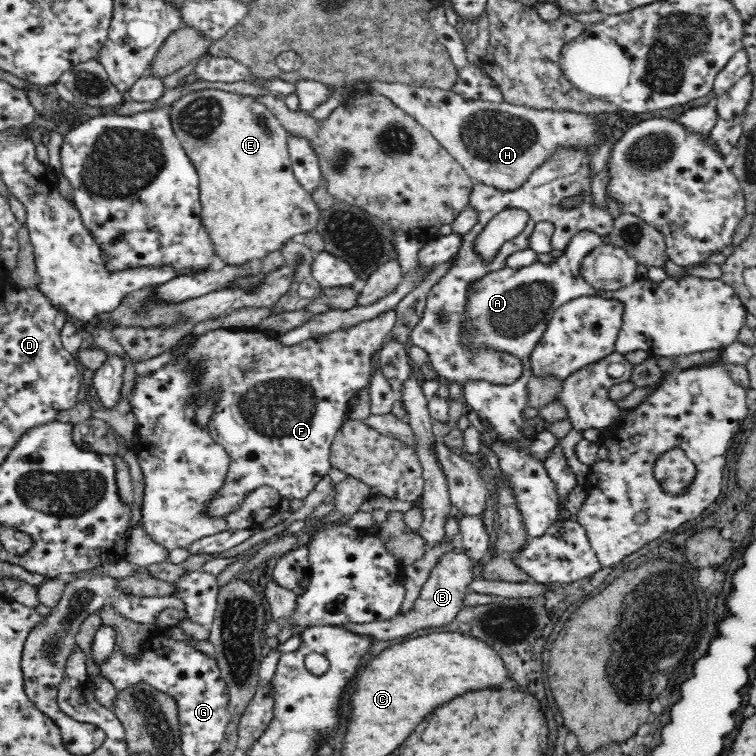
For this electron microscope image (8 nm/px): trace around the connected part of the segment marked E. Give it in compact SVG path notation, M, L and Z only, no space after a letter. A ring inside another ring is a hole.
M204 89L189 92L175 100L169 110L170 122L172 128L180 139L181 145L197 170L199 176L199 199L201 202L201 221L205 231L212 241L215 255L230 266L242 266L246 262L261 262L262 259L274 250L280 250L288 240L291 240L296 234L306 234L310 230L315 230L319 223L321 210L316 206L315 199L312 195L300 185L294 171L291 167L291 159L288 152L287 140L289 134L281 125L281 122L259 102L258 98L252 96L242 96L237 93L229 93L220 89Z

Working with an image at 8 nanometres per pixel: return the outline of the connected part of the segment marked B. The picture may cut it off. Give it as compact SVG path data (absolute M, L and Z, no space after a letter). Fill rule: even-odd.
M450 550L443 554L443 556L436 563L436 566L431 570L428 580L424 583L419 597L414 601L414 606L407 613L397 614L395 617L383 621L368 622L366 624L355 624L350 622L342 624L342 627L360 635L368 635L374 640L399 640L418 632L422 628L432 628L446 626L454 622L457 614L464 606L464 596L469 592L468 584L472 582L472 569L474 562L465 553L466 550Z

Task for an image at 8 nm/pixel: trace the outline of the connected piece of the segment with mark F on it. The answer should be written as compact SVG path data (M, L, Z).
M395 309L387 310L385 313L379 314L376 318L366 320L366 322L360 322L358 326L352 326L348 330L338 330L338 332L330 332L318 336L318 338L308 338L300 342L300 344L294 344L294 346L284 346L279 343L278 336L272 334L266 334L264 332L228 332L228 329L218 329L206 332L206 334L200 334L195 338L194 344L188 345L181 353L178 353L179 362L183 362L189 370L197 370L199 374L199 394L192 400L196 403L198 408L205 400L210 398L219 398L216 401L216 408L214 408L214 414L212 414L212 421L209 423L207 430L212 438L216 439L216 442L220 443L228 455L230 455L230 462L228 462L228 472L226 472L226 478L224 478L224 486L220 488L217 496L210 502L206 503L206 513L212 515L212 517L219 517L239 507L239 504L246 500L246 493L258 488L259 486L268 485L276 489L278 493L288 501L303 500L307 498L308 494L314 490L314 486L329 474L331 469L330 462L330 450L332 441L338 430L343 426L347 412L349 410L349 403L352 398L358 396L360 390L366 388L370 382L371 376L371 362L373 354L376 350L380 349L383 344L383 339L392 330L394 323L396 322Z

